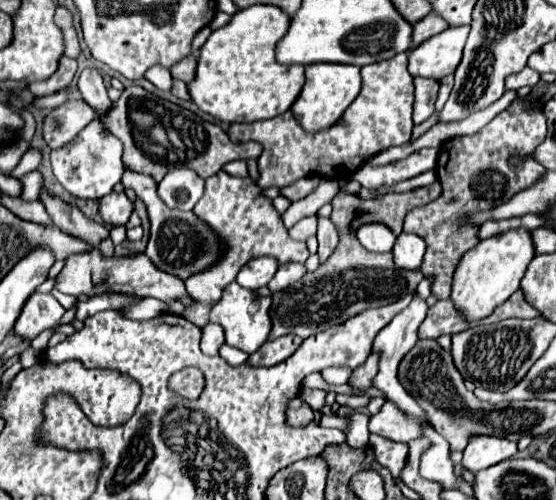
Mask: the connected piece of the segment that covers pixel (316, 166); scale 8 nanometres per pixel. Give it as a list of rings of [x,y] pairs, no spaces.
[[[397,53],[391,59],[363,65],[361,79],[361,91],[345,115],[333,127],[319,131],[317,135],[305,133],[293,119],[291,111],[267,121],[231,125],[229,137],[233,143],[257,141],[263,145],[263,153],[257,161],[261,173],[257,183],[261,187],[285,187],[307,175],[321,175],[329,179],[349,177],[357,171],[357,167],[369,161],[369,157],[393,145],[409,143],[413,129],[415,87],[413,77],[407,71],[407,53]]]

